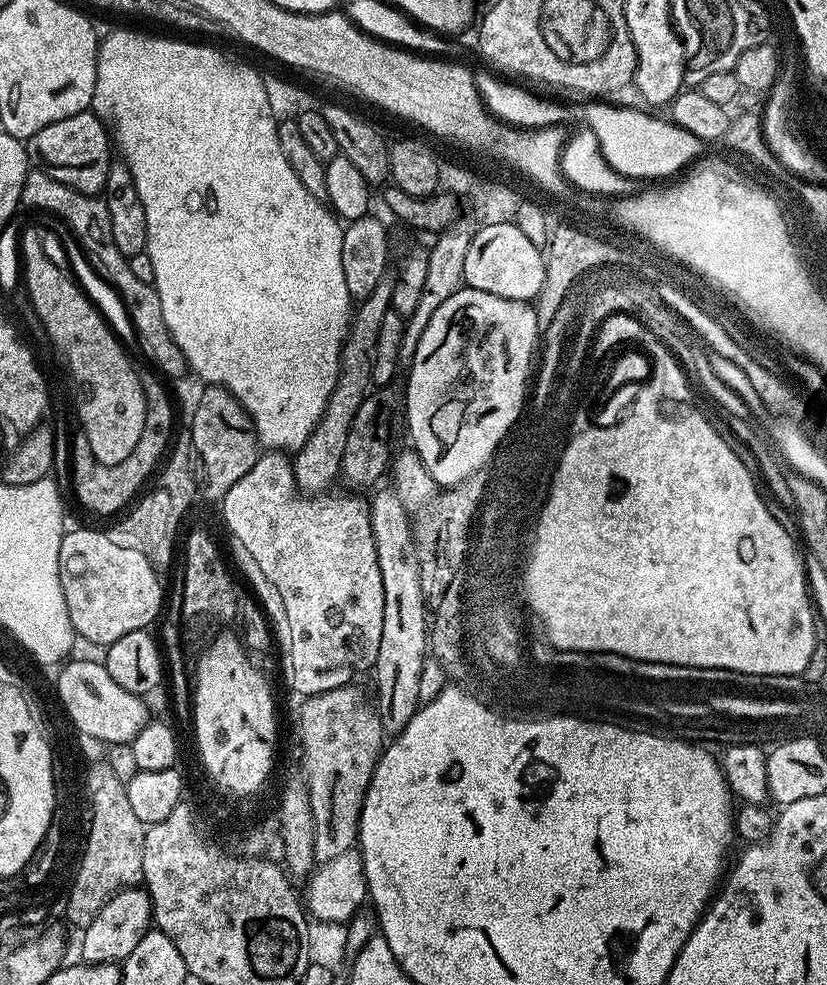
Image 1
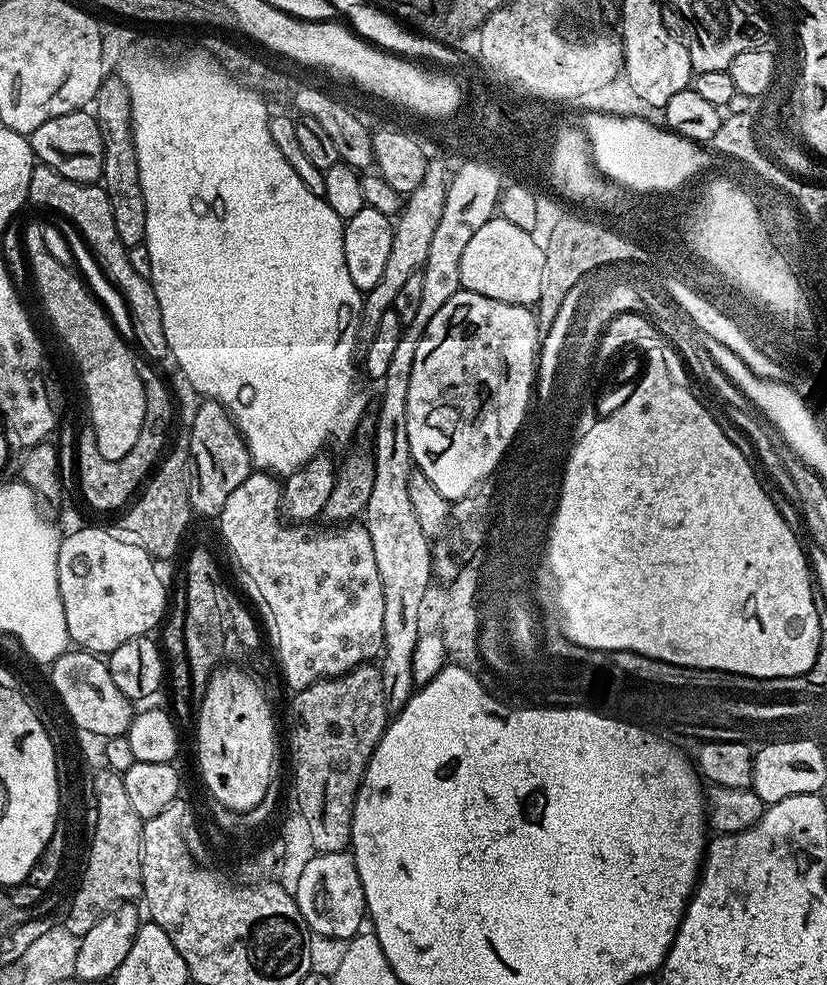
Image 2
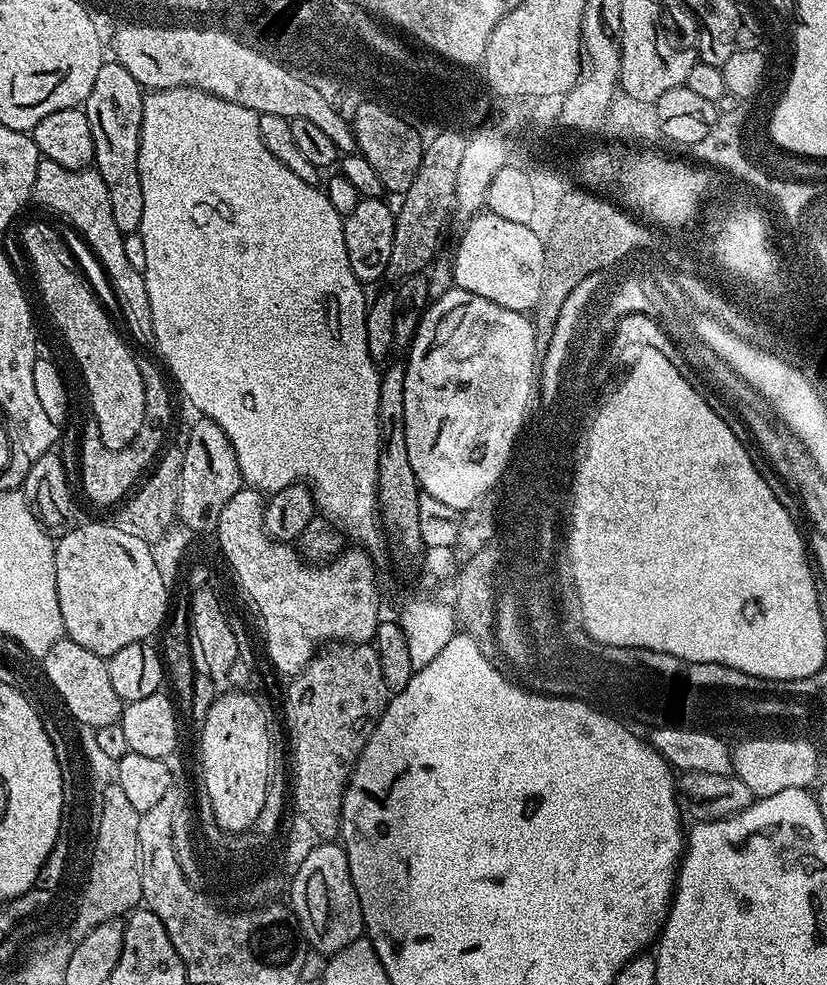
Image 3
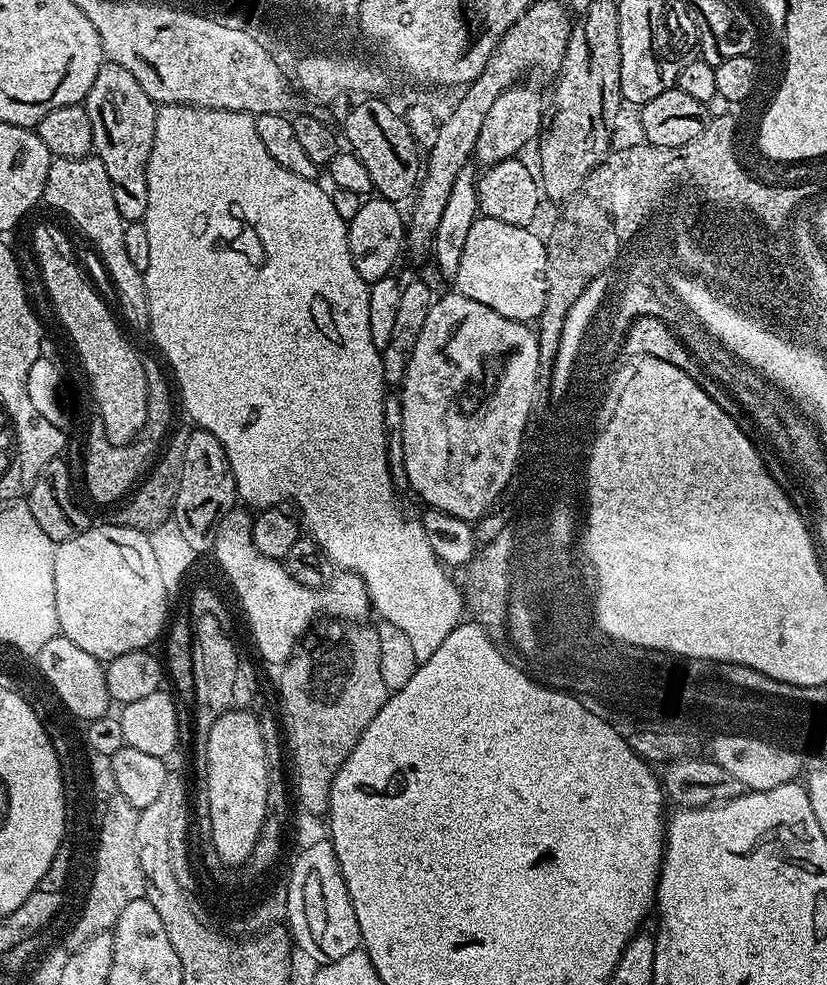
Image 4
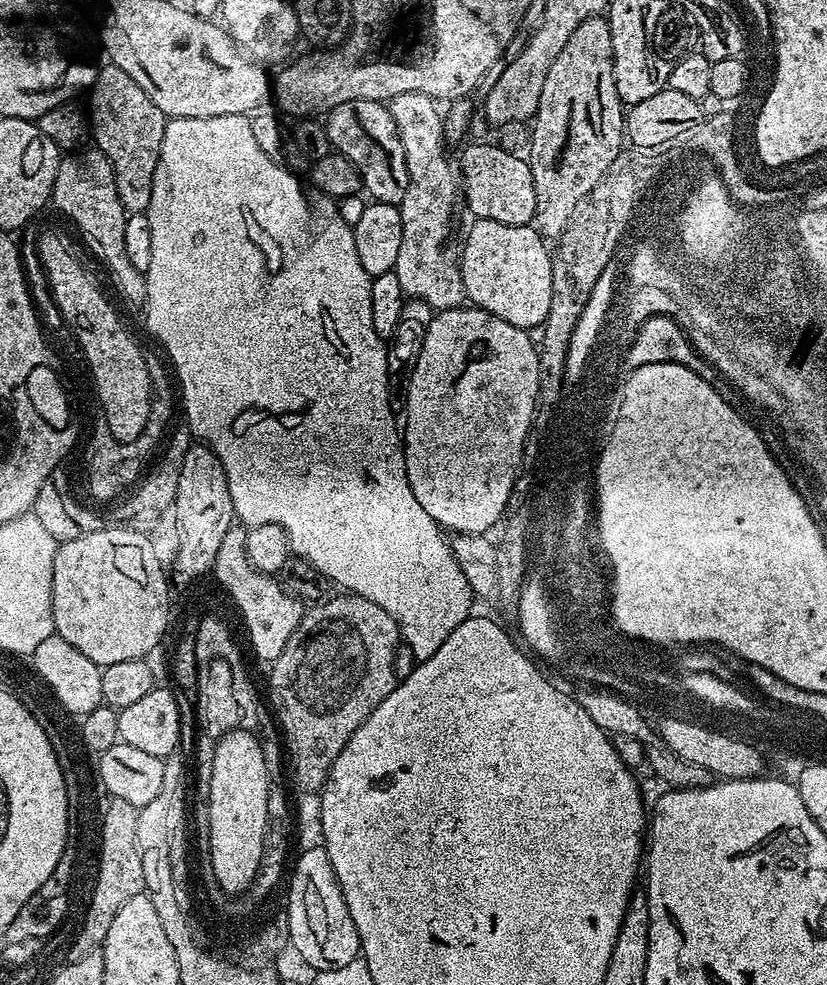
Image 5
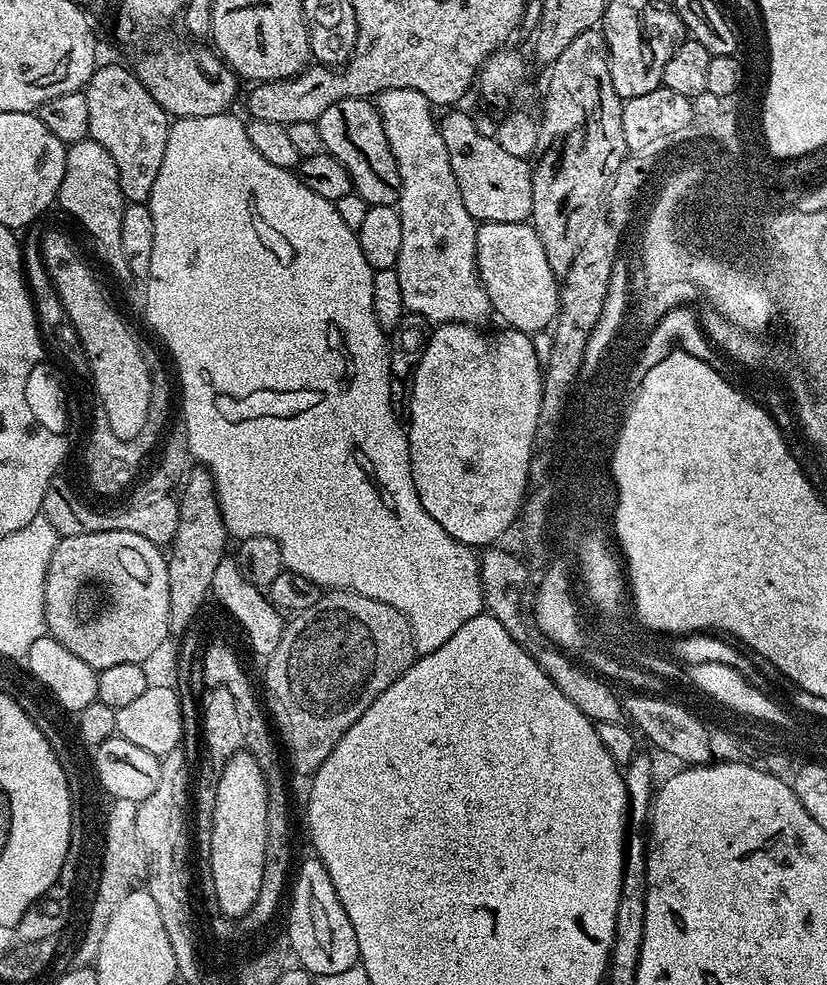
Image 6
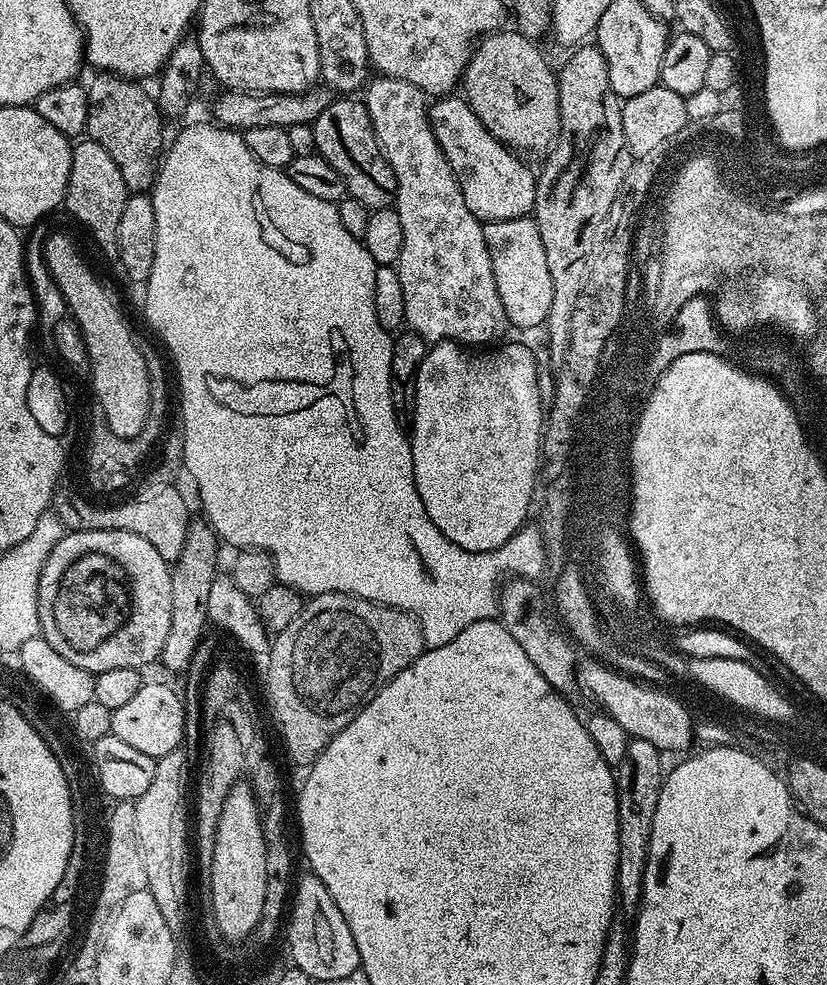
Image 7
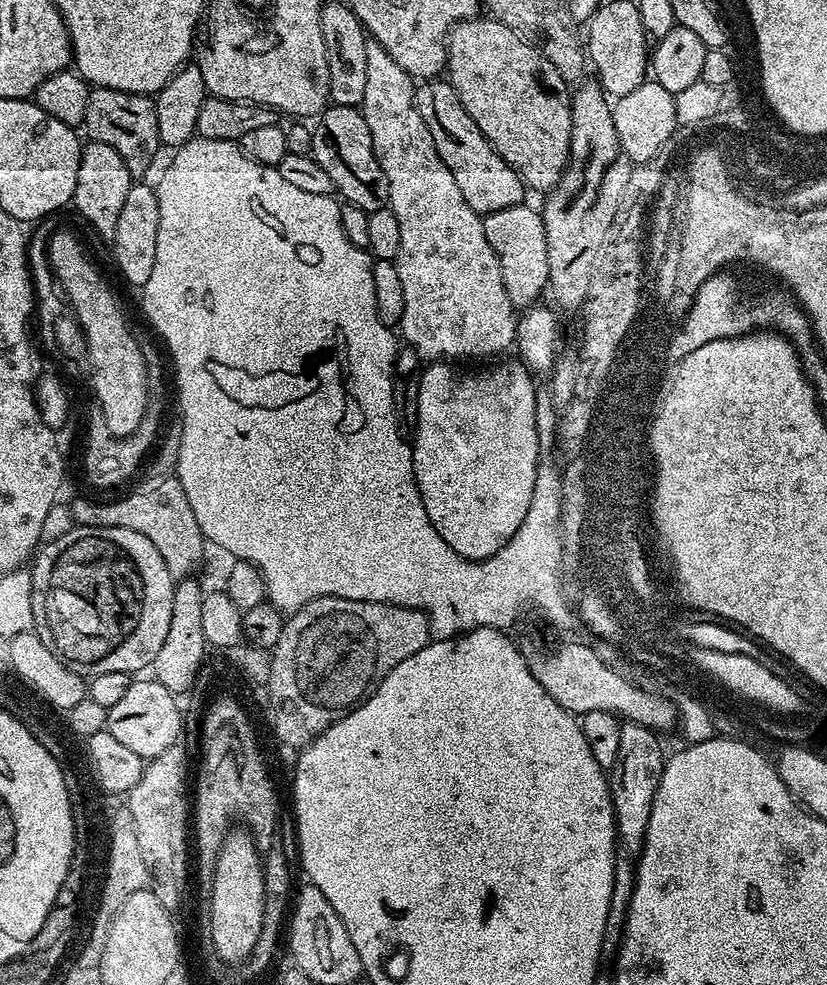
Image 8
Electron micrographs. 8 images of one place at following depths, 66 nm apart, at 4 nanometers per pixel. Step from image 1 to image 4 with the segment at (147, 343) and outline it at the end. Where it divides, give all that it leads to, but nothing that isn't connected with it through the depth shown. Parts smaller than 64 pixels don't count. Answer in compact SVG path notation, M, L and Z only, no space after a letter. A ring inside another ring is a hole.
M95 154L82 158L55 157L50 166L50 174L46 174L43 203L49 204L54 211L61 212L93 244L89 245L108 271L109 282L115 292L114 300L120 303L119 315L123 323L129 329L147 329L148 299L144 273L138 270L138 266L134 266L134 262L130 262L124 233L126 221L122 214L118 214L118 206L114 202L114 186L110 186L106 166L102 166Z

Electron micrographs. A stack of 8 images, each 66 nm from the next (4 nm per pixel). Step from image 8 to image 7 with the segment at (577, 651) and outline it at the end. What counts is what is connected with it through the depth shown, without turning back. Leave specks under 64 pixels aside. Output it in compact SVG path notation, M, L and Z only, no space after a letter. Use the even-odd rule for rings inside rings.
M588 658L585 664L583 661L579 665L578 684L600 703L597 705L612 716L631 739L651 742L664 754L680 752L691 746L692 720L688 717L688 708L671 691L645 687L639 679L617 672L595 658Z

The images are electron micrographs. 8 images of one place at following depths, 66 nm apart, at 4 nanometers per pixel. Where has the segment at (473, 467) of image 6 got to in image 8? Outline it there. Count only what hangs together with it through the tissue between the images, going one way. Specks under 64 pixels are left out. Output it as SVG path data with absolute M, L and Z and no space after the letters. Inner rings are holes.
M432 362L418 376L416 440L411 441L414 478L434 530L442 534L450 550L467 560L485 560L498 554L522 526L530 498L534 498L534 478L542 455L536 429L538 384L523 363L515 363L500 364L485 376L456 376L451 363Z

